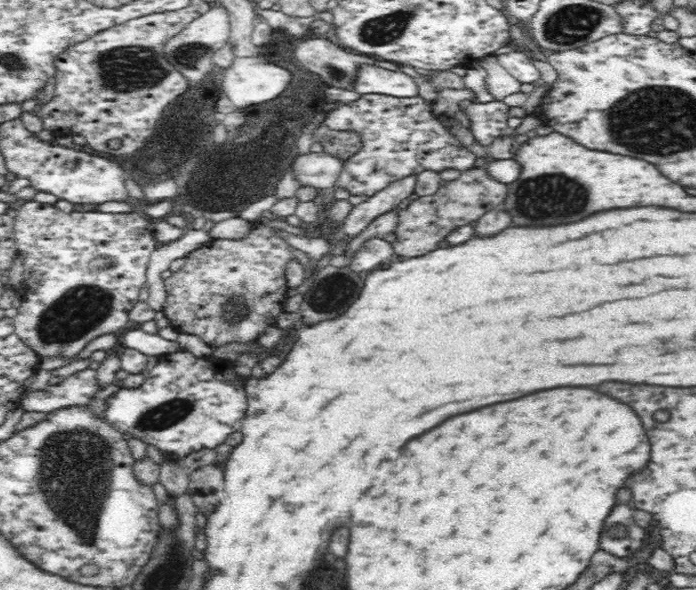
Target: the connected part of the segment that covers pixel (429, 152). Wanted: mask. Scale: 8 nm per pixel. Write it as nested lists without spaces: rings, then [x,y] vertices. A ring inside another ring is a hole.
[[[362,95],[358,100],[340,106],[328,112],[321,122],[321,126],[328,129],[353,128],[360,133],[362,147],[354,157],[347,160],[344,173],[337,181],[336,187],[346,188],[350,194],[360,194],[370,196],[380,190],[384,190],[390,180],[396,181],[408,174],[420,174],[422,170],[436,170],[438,172],[448,168],[464,171],[466,168],[474,166],[477,157],[472,150],[468,150],[458,134],[454,132],[454,126],[446,126],[432,108],[432,102],[421,96],[414,98],[394,98],[386,95]]]

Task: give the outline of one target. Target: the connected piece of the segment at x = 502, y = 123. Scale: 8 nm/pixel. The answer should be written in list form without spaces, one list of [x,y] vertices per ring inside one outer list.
[[[464,100],[459,106],[466,111],[471,120],[471,131],[475,139],[485,148],[488,148],[494,138],[509,132],[508,108],[503,102],[473,104]]]

